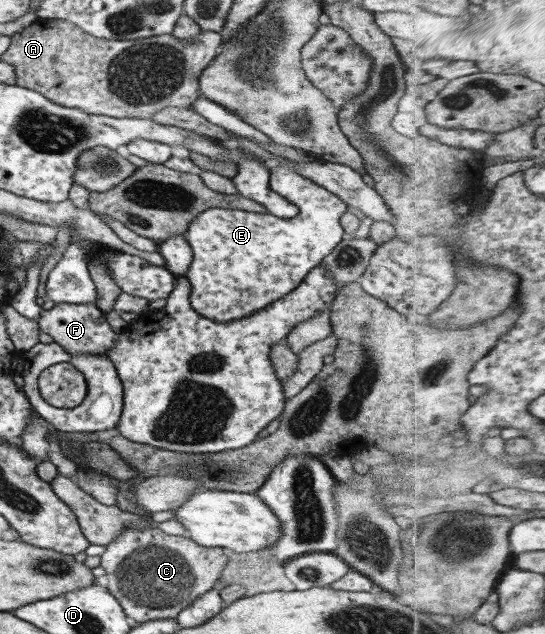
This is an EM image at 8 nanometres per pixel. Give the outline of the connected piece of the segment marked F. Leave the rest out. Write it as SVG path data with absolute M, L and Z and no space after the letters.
M57 303L51 309L40 311L37 321L41 333L49 335L70 355L104 355L116 343L118 334L105 322L105 313L95 303Z

